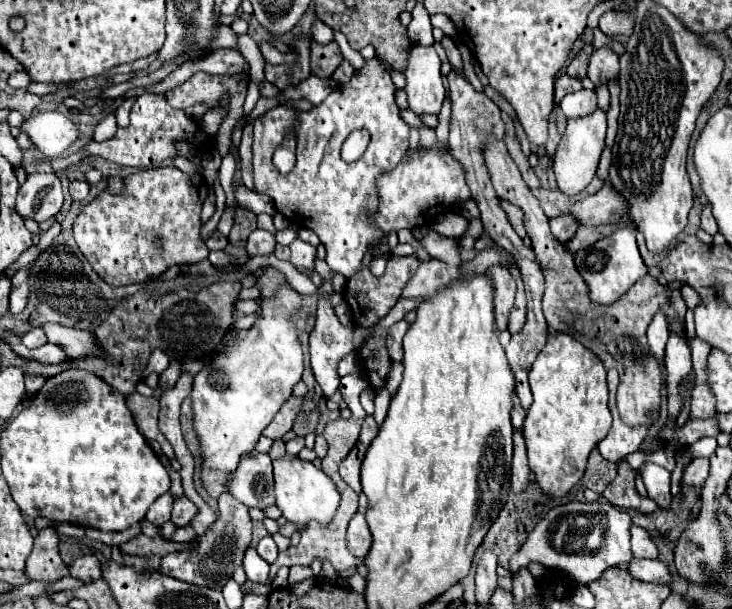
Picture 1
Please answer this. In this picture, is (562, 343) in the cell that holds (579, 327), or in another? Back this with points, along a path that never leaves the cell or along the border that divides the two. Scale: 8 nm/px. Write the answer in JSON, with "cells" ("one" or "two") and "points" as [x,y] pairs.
{"cells":"two","points":[[549,330],[568,333],[575,337],[575,339],[578,339],[585,347],[588,347],[595,355],[599,356],[606,370],[608,370]]}

